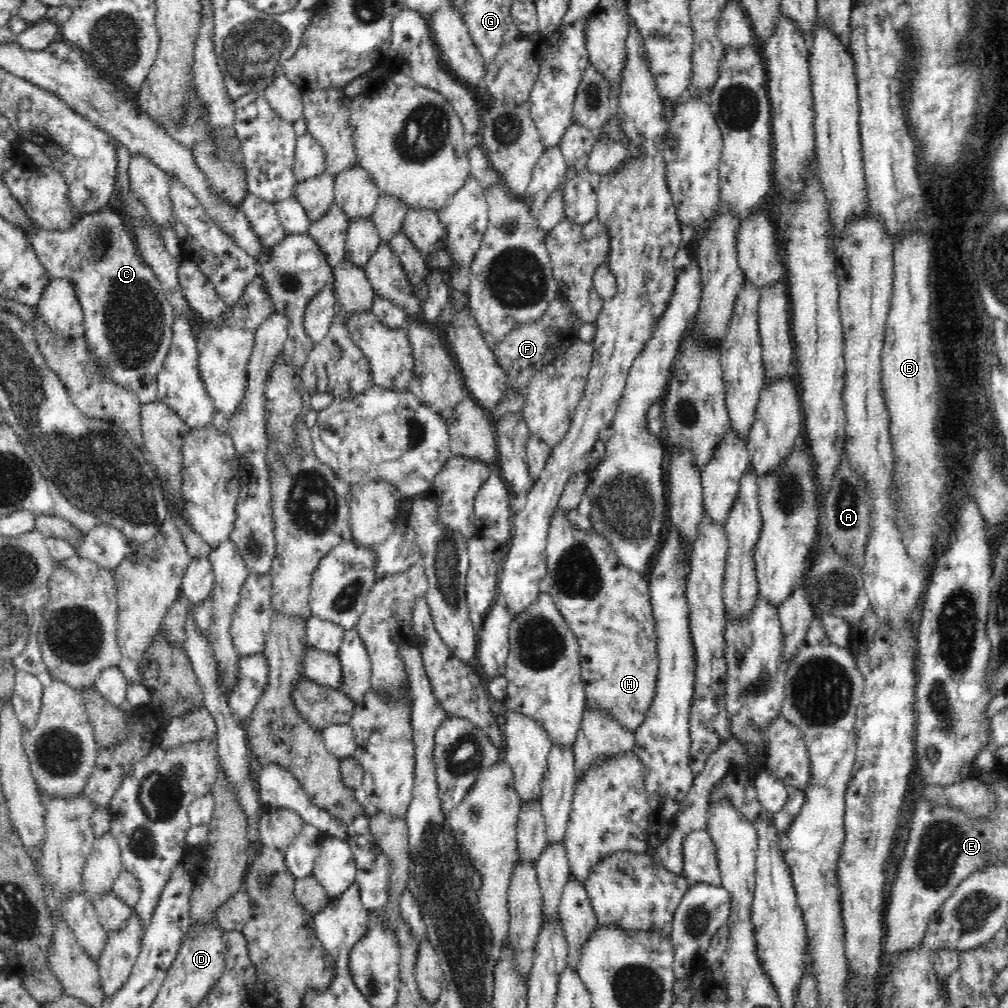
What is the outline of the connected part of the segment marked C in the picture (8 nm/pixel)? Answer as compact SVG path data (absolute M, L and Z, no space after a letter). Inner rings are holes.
M100 210L79 215L76 222L64 231L38 227L28 234L27 239L48 274L70 279L74 283L74 291L84 313L84 337L97 357L94 363L102 367L102 371L110 375L114 383L133 392L141 404L156 401L158 372L162 370L170 352L175 314L162 290L161 282L136 254L126 219L120 213Z

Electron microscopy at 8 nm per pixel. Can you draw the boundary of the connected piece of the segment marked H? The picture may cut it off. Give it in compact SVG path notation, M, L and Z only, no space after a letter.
M559 506L554 509L550 519L548 534L546 543L548 572L543 580L548 583L548 593L552 596L558 611L578 639L581 677L587 704L608 711L614 719L618 719L622 727L636 732L644 722L645 714L656 696L659 671L656 622L649 583L640 572L624 567L606 538L598 535L592 528L584 530L576 526L569 514L562 513Z

